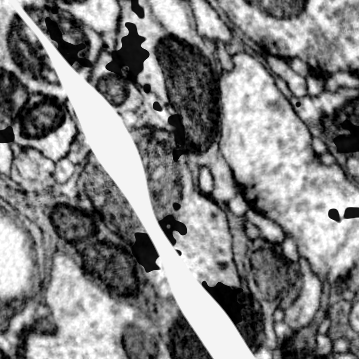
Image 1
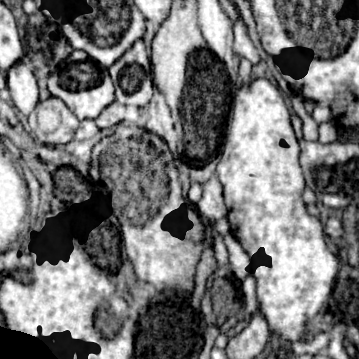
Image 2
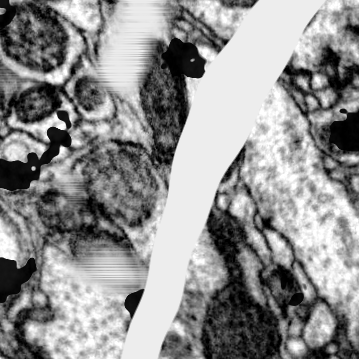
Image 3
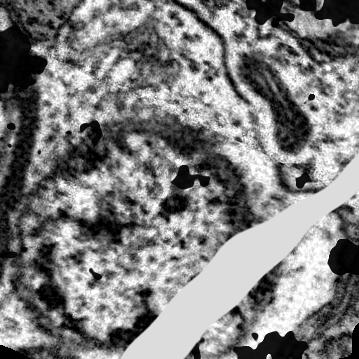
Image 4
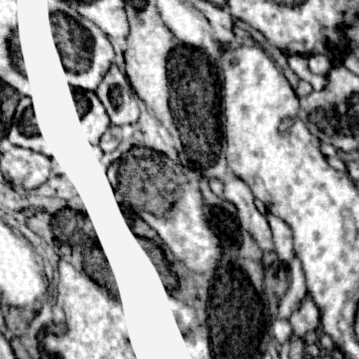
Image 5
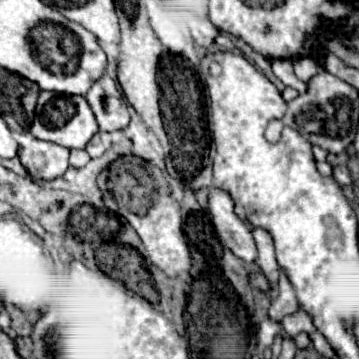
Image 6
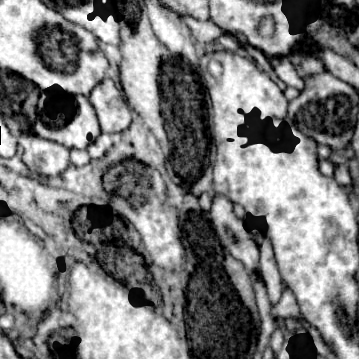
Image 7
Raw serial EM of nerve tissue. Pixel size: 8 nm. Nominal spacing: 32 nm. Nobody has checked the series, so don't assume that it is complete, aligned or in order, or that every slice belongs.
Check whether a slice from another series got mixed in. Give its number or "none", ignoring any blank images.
4

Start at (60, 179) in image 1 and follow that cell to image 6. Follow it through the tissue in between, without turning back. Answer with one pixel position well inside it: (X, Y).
(79, 159)

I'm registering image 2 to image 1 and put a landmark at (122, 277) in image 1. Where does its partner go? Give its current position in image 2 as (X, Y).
(105, 251)

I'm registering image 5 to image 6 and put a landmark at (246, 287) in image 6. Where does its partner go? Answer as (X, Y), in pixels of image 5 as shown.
(264, 281)

